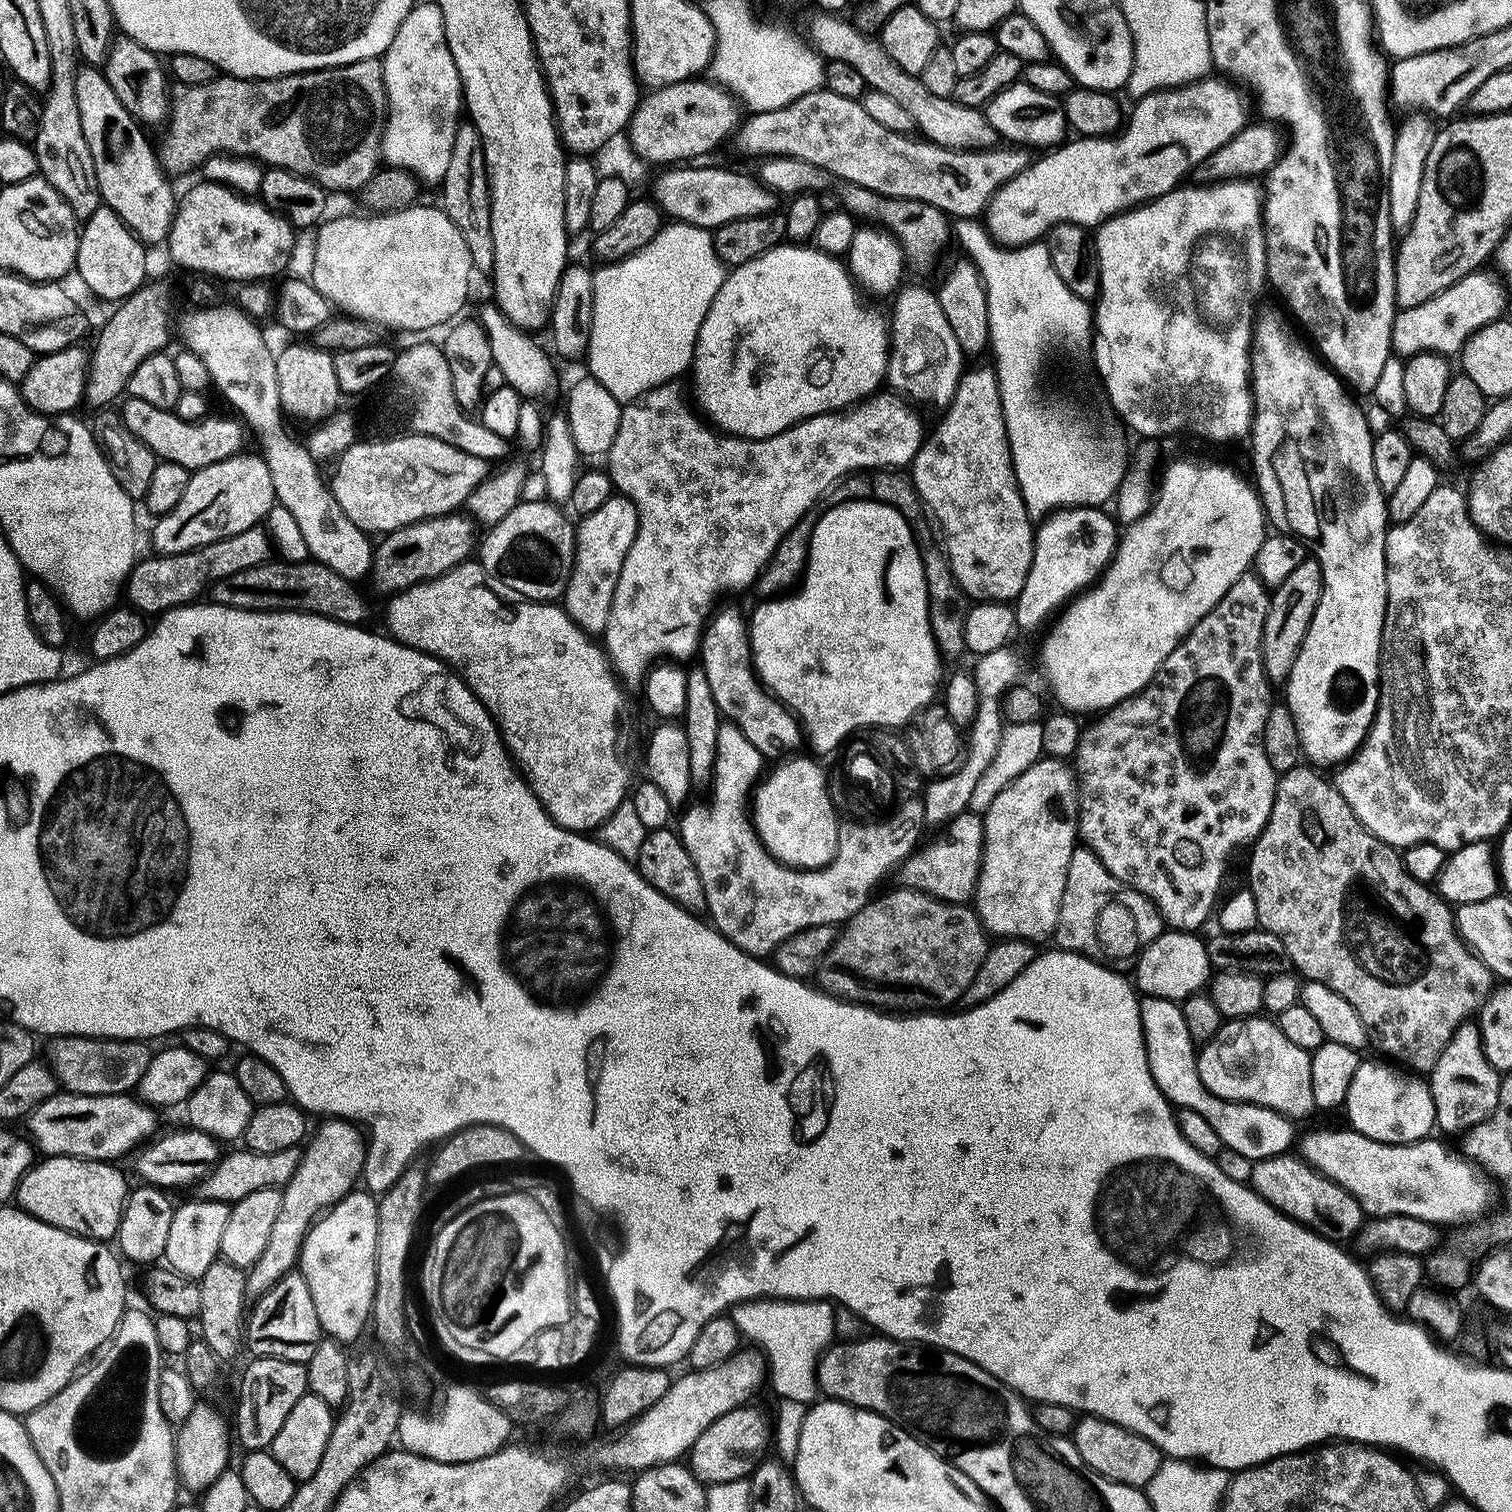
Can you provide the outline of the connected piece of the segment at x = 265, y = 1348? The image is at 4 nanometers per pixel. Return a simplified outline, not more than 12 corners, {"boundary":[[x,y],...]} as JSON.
{"boundary":[[302,1274],[255,1301],[246,1348],[307,1365],[324,1336]]}

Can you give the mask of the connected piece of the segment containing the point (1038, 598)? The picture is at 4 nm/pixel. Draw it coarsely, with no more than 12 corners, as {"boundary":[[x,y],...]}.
{"boundary":[[1098,508],[1039,525],[1021,617],[1055,617],[1099,584],[1121,533]]}

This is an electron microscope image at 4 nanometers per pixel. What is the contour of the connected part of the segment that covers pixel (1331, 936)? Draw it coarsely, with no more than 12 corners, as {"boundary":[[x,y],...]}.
{"boundary":[[1315,767],[1277,779],[1260,928],[1358,1010],[1486,1010],[1496,975],[1439,891]]}

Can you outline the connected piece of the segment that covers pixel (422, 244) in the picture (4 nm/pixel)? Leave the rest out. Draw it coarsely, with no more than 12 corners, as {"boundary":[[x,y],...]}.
{"boundary":[[443,207],[329,219],[312,285],[365,325],[455,321],[472,248]]}

